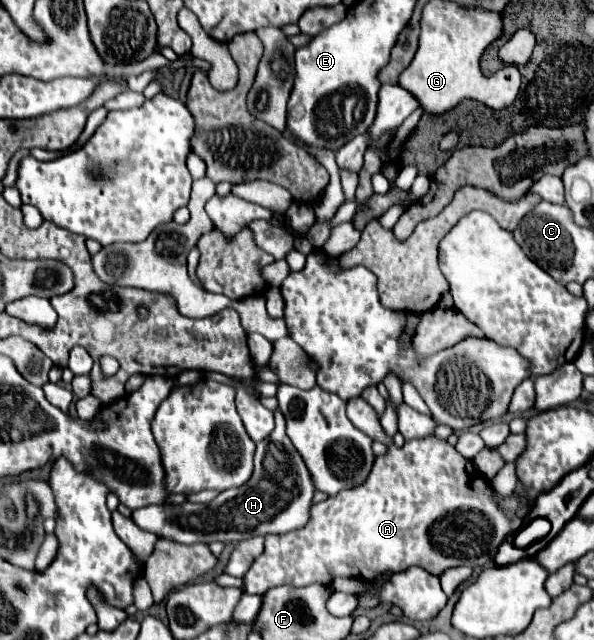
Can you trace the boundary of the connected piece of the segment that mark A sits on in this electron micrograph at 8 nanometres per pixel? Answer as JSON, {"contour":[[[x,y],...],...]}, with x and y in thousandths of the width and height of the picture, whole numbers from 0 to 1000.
{"contour":[[[609,620],[589,623],[586,633],[582,633],[582,645],[586,645],[586,655],[596,658],[596,667],[599,667],[599,670],[606,670],[606,673],[616,677],[620,683],[626,683],[626,686],[646,692],[646,695],[650,695],[650,708],[646,708],[646,711],[636,711],[636,714],[630,717],[630,730],[626,730],[620,748],[616,748],[609,758],[603,758],[603,761],[596,761],[596,764],[572,767],[569,773],[559,773],[559,777],[552,777],[552,780],[545,780],[545,783],[539,783],[539,786],[529,786],[529,789],[522,792],[522,814],[515,817],[515,823],[508,823],[508,827],[502,827],[502,830],[488,830],[488,833],[481,833],[481,836],[448,836],[448,839],[444,839],[444,842],[448,842],[444,864],[424,880],[424,886],[421,886],[418,895],[411,898],[407,927],[414,927],[414,930],[441,930],[441,927],[448,927],[448,920],[465,917],[465,914],[492,914],[492,917],[515,917],[515,914],[525,914],[525,911],[556,914],[566,902],[603,902],[603,905],[616,905],[616,908],[633,908],[633,905],[646,902],[650,895],[670,895],[670,892],[680,892],[680,889],[687,889],[687,886],[694,886],[694,883],[704,883],[704,886],[710,886],[710,889],[717,889],[717,892],[724,892],[724,895],[731,895],[731,898],[744,898],[751,889],[758,889],[758,886],[778,886],[778,883],[785,883],[785,886],[832,886],[832,867],[835,867],[842,848],[845,848],[845,845],[855,839],[855,833],[862,830],[865,811],[862,811],[855,802],[848,802],[848,798],[842,795],[838,783],[832,780],[832,770],[828,770],[828,761],[825,761],[822,748],[815,748],[815,745],[801,736],[798,723],[788,720],[788,717],[781,717],[771,705],[764,705],[761,695],[754,695],[751,689],[734,686],[731,680],[714,683],[714,686],[704,686],[704,689],[684,689],[680,698],[667,702],[663,692],[660,692],[660,686],[657,686],[657,683],[646,677],[646,670],[640,667],[636,645],[633,645],[630,636],[620,633]]]}

